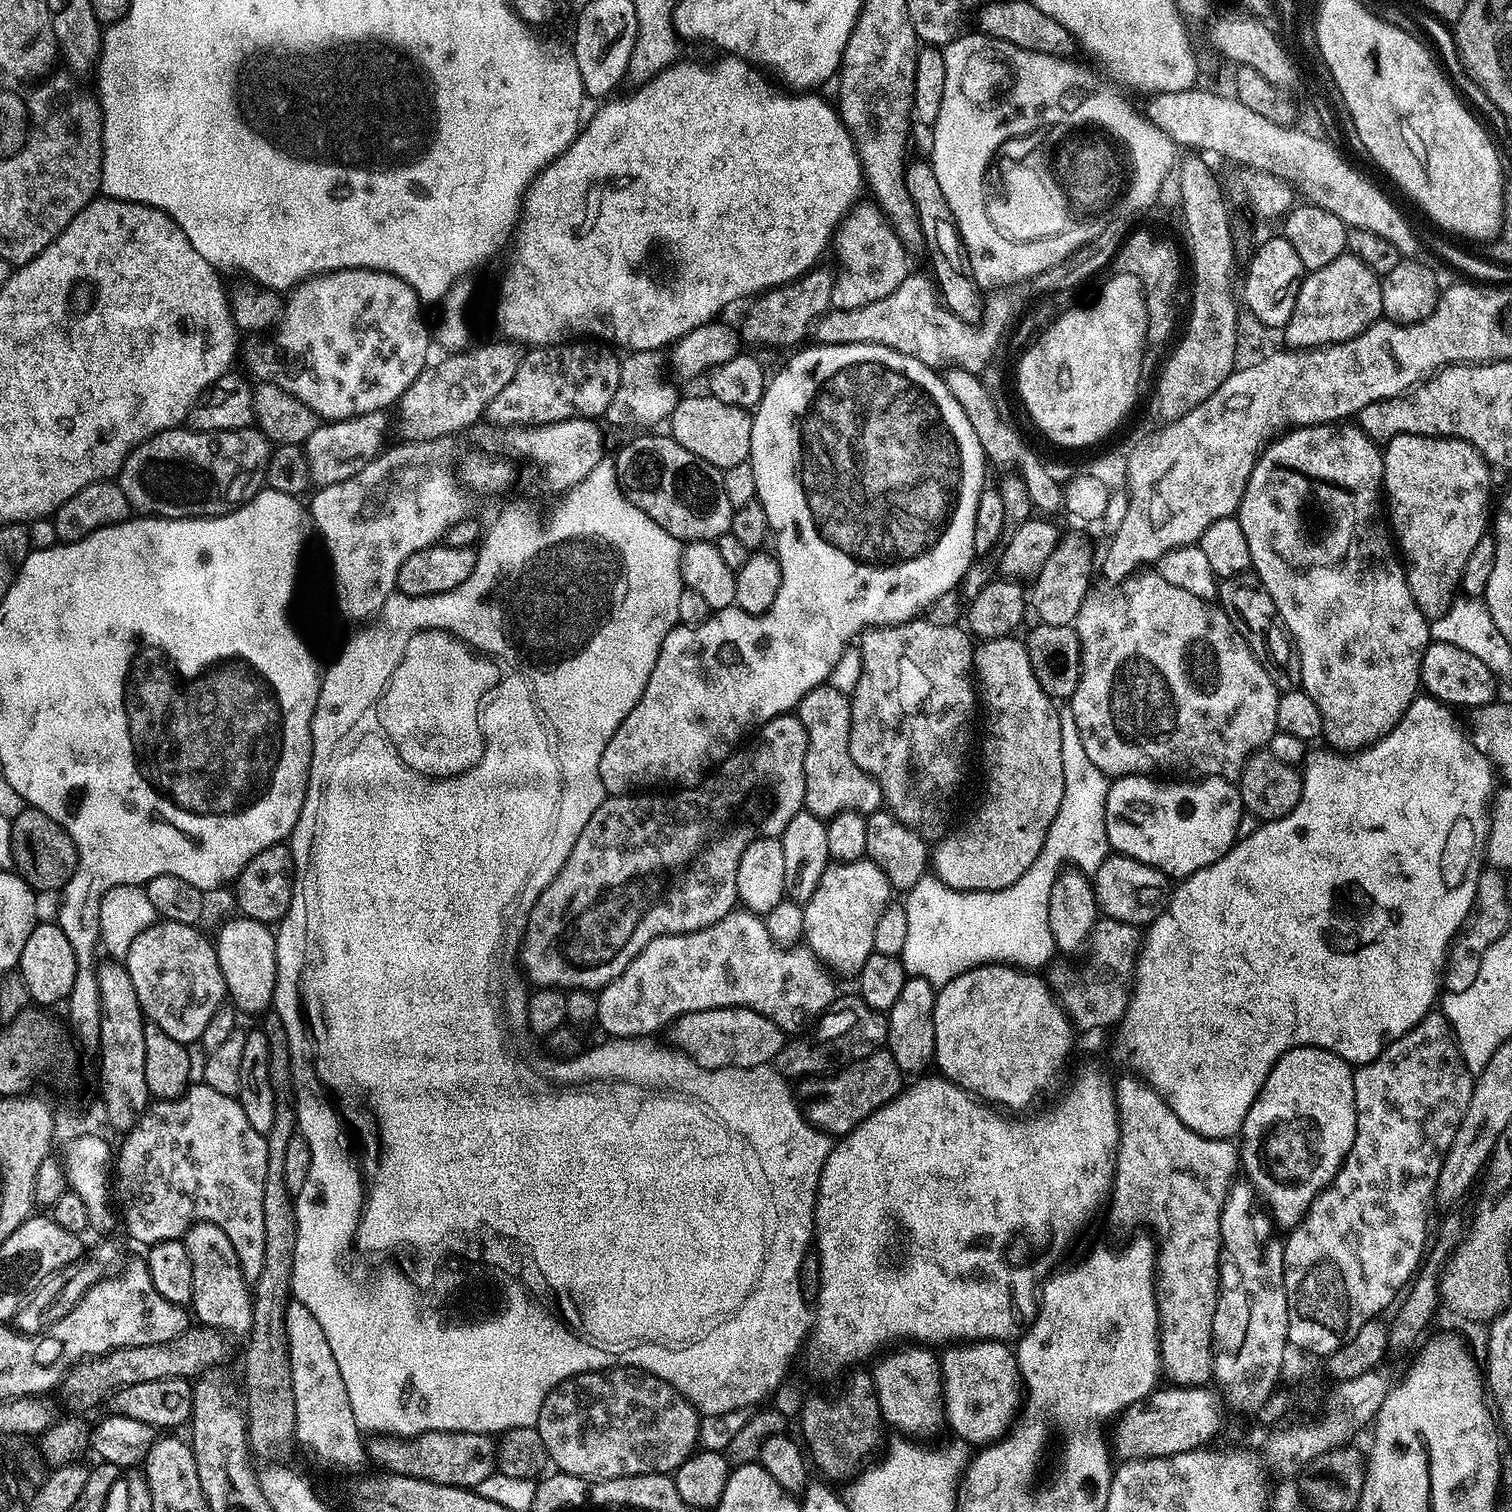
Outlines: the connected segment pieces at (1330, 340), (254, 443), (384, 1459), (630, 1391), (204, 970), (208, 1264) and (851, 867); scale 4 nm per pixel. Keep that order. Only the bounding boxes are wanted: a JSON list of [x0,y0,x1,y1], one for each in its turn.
[[1282,254,1384,349],[118,426,274,520],[370,1432,497,1489],[535,1368,701,1480],[122,919,226,1046],[182,1223,254,1337],[803,858,894,973]]

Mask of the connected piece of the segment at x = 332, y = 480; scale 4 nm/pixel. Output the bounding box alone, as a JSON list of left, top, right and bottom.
[303,411,388,486]

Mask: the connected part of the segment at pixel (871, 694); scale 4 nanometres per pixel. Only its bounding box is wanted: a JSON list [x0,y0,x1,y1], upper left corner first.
[850,618,978,838]

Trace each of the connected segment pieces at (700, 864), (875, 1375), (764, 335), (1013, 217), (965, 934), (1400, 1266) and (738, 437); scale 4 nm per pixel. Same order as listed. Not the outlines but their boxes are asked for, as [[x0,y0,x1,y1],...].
[[518,715,808,990],[870,1346,945,1438],[738,266,834,350],[930,34,1094,290],[899,707,1111,986],[1314,1010,1474,1338],[670,394,752,469]]

